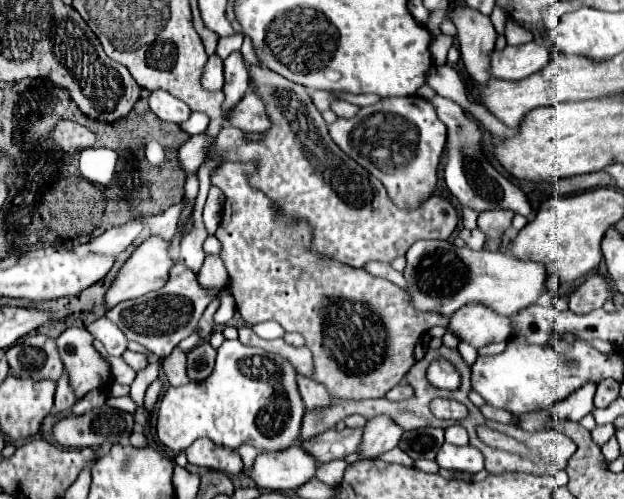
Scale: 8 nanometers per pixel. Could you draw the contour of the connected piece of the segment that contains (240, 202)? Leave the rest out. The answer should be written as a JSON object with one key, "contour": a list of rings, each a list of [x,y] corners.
{"contour":[[[225,163],[215,173],[211,173],[211,183],[227,197],[215,235],[221,241],[221,259],[229,273],[229,291],[235,295],[237,311],[249,325],[273,319],[285,331],[301,333],[305,337],[305,347],[313,353],[313,379],[325,383],[329,395],[347,399],[385,397],[385,393],[395,387],[413,367],[413,349],[421,335],[425,335],[435,325],[447,323],[447,319],[441,315],[423,315],[413,311],[409,295],[387,279],[373,277],[363,269],[333,263],[333,259],[319,259],[317,255],[309,253],[309,225],[301,221],[291,225],[291,219],[281,217],[269,197],[249,187],[247,173],[253,171],[255,163]]]}

